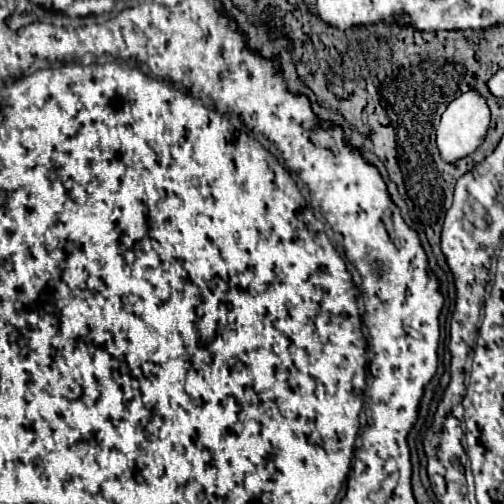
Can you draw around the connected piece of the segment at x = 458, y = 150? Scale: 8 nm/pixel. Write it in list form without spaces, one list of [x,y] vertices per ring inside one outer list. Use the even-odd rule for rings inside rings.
[[[471,90],[471,94],[459,96],[455,102],[447,106],[447,110],[441,116],[441,124],[437,128],[437,148],[439,148],[441,160],[447,164],[453,164],[461,158],[471,156],[483,142],[487,134],[487,126],[489,126],[489,108],[481,98],[481,94]]]

